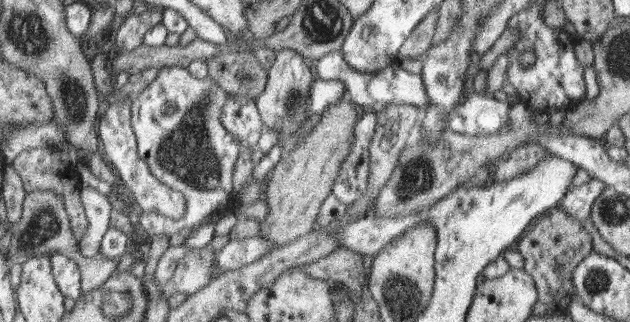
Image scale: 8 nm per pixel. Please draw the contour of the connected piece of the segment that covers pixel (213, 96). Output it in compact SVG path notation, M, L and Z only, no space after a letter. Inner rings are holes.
M180 65L164 66L160 68L156 79L145 86L141 93L134 98L131 108L131 122L138 142L138 156L162 181L173 191L179 191L186 199L184 215L175 222L167 222L169 232L164 232L169 237L171 234L183 230L193 229L195 225L201 225L213 212L217 213L219 206L229 206L229 196L233 194L233 168L239 158L239 140L231 136L221 124L221 113L227 102L229 92L207 76L200 79L189 72L189 68Z

